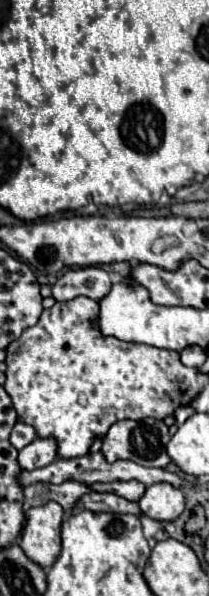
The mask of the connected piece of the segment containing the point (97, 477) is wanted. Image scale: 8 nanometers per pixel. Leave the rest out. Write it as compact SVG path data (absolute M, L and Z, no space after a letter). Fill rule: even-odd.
M87 453L83 457L75 457L75 459L55 459L51 465L47 467L41 467L41 469L35 469L35 471L21 471L19 475L19 481L21 485L31 485L31 483L39 483L39 481L45 481L45 483L63 483L63 481L83 481L87 485L91 483L97 483L97 481L129 481L129 479L137 479L141 481L143 485L153 485L153 483L171 483L175 487L181 487L183 489L183 479L177 477L175 473L169 473L167 469L157 469L157 467L143 467L139 463L133 463L133 461L115 461L115 463L107 463L103 453Z

